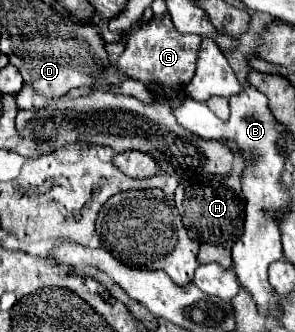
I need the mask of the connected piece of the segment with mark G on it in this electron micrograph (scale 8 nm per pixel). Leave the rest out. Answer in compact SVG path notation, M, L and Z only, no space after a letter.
M154 16L148 26L132 32L128 38L128 46L124 54L118 58L116 68L120 70L122 76L134 78L144 84L170 86L180 89L192 80L192 74L196 70L196 60L198 60L198 46L200 46L200 36L198 34L182 34L172 26L170 16Z

